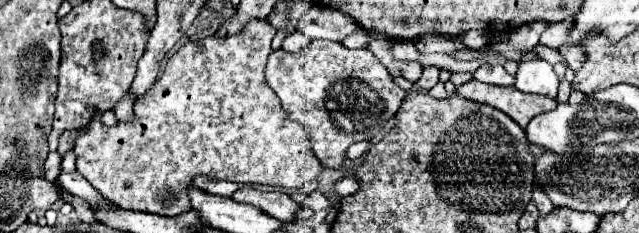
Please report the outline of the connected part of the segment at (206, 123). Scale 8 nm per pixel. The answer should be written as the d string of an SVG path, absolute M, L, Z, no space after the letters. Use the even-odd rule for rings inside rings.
M250 20L244 30L240 30L234 36L226 36L226 38L204 38L204 40L196 40L196 42L188 42L184 44L166 64L162 76L154 82L154 86L134 104L134 122L126 124L126 130L122 130L122 124L116 124L112 128L106 128L98 122L98 118L90 120L88 124L88 132L84 136L80 136L76 140L74 152L76 152L76 168L78 172L106 198L120 208L126 210L138 210L138 212L148 212L150 214L160 214L160 216L178 216L182 212L190 210L190 196L186 192L186 188L192 186L194 176L202 174L202 176L210 176L210 178L218 178L218 180L230 180L230 182L238 182L238 184L266 184L266 186L282 186L282 188L304 188L306 182L312 182L318 178L320 174L320 162L314 160L314 154L310 152L310 144L308 138L304 134L304 130L300 128L300 124L294 124L292 120L288 120L286 112L282 112L280 100L274 94L274 90L268 88L266 80L264 80L264 68L266 68L266 58L270 56L272 48L272 38L274 38L274 28L266 22L260 20Z

